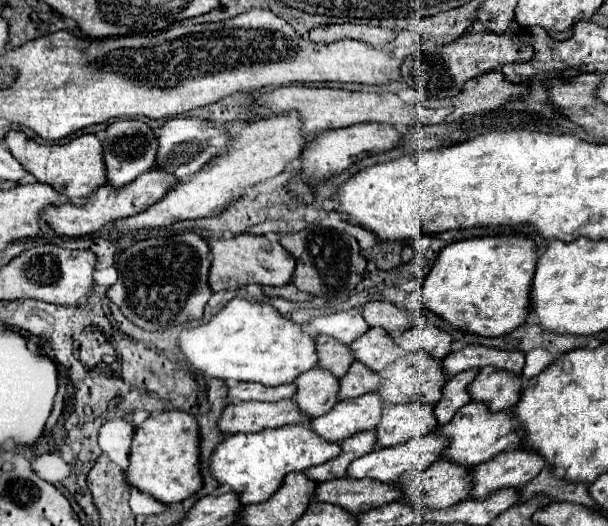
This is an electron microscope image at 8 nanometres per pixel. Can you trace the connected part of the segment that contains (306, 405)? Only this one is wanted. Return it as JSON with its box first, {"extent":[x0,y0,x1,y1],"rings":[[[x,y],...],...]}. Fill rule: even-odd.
{"extent":[292,368,338,418],"rings":[[[312,368],[300,374],[294,380],[294,384],[296,384],[296,394],[292,396],[292,400],[306,418],[322,416],[336,404],[338,378],[334,378],[326,370]]]}

